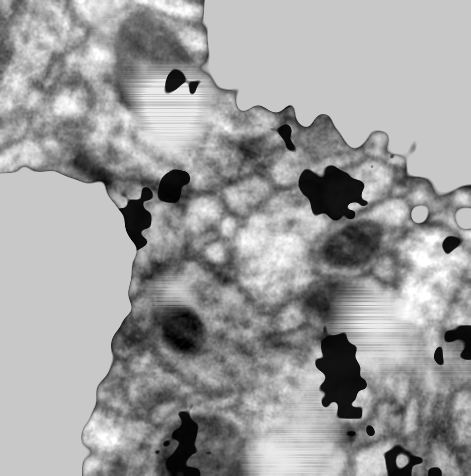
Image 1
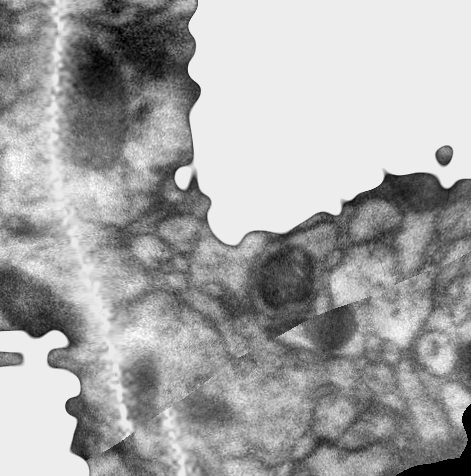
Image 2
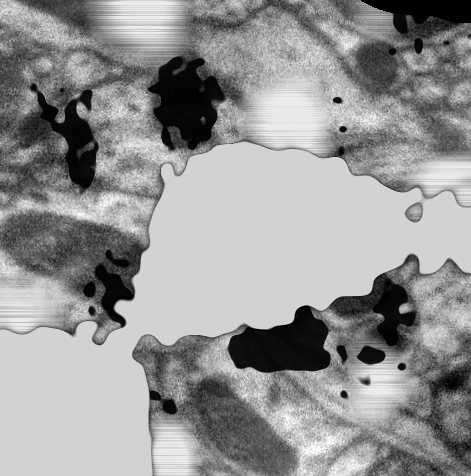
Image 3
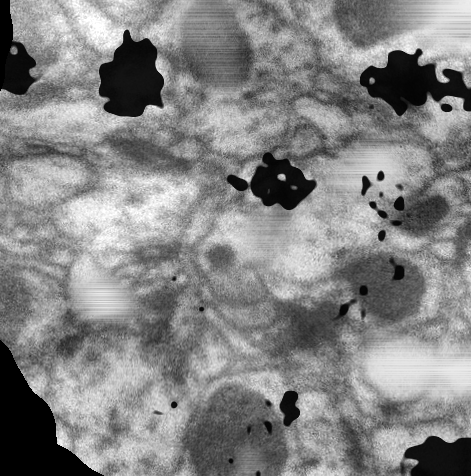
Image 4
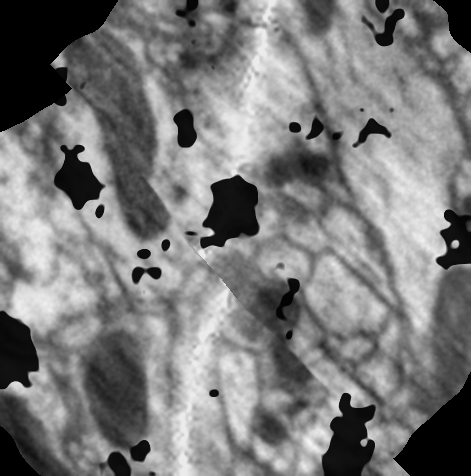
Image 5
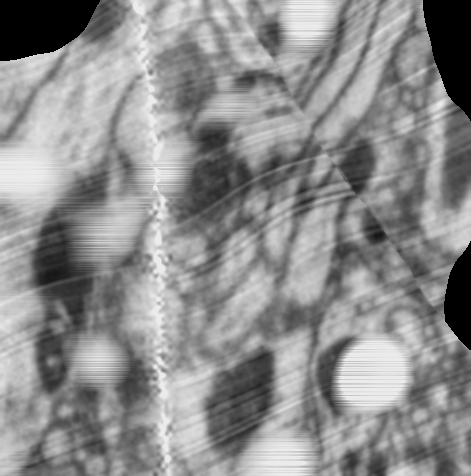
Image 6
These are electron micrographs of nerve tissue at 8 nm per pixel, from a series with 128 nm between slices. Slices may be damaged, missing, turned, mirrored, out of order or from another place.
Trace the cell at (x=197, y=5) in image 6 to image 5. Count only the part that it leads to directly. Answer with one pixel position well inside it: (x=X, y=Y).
(x=380, y=373)

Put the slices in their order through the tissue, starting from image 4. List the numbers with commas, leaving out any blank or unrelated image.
4, 1, 2, 3, 5, 6

